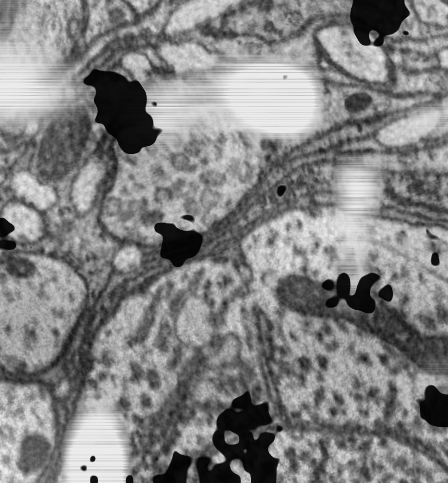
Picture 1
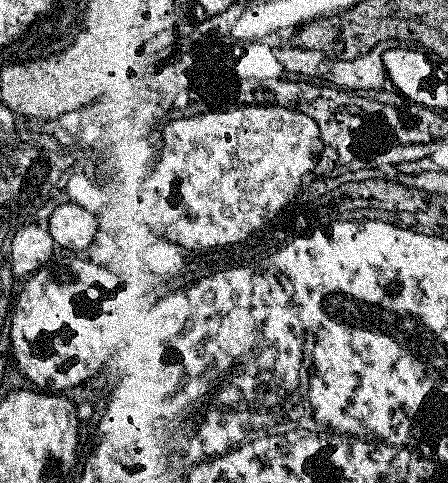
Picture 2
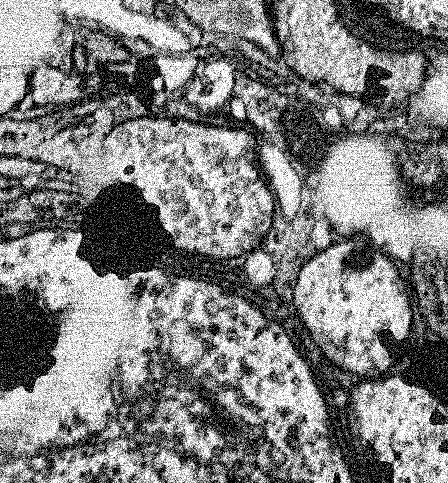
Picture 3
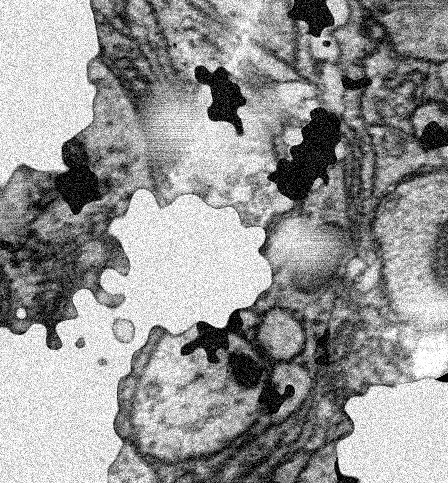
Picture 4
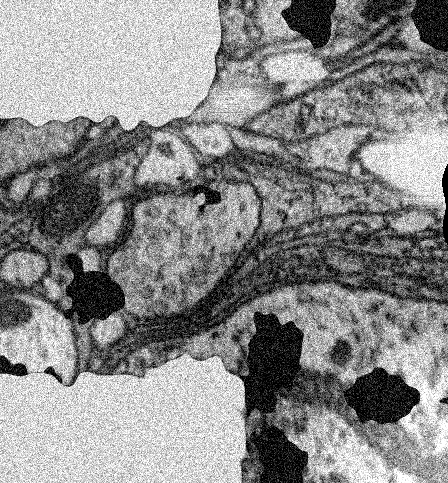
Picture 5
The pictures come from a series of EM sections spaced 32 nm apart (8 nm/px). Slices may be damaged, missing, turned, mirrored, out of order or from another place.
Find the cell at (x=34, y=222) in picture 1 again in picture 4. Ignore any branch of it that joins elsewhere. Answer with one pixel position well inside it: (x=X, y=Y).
(x=280, y=335)

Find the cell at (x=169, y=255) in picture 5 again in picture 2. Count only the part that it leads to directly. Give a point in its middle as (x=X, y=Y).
(x=223, y=175)

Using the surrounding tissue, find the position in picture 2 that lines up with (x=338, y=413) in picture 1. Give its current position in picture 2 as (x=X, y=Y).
(x=367, y=425)

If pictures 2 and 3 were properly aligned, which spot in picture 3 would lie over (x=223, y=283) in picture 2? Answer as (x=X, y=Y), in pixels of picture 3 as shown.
(x=198, y=292)

